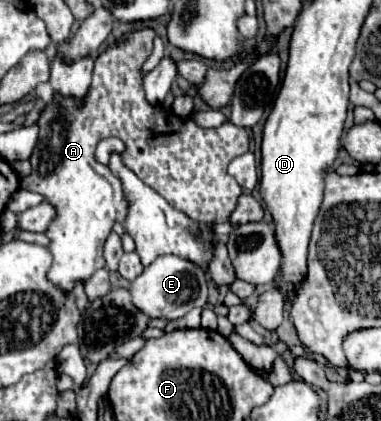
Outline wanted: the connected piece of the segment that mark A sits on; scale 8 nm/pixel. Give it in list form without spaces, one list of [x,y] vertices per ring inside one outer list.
[[[143,27],[121,35],[115,45],[107,47],[95,59],[93,81],[85,97],[73,99],[55,93],[51,107],[45,105],[39,115],[37,121],[39,141],[29,159],[33,171],[29,177],[21,179],[21,187],[45,195],[45,199],[57,207],[57,219],[47,229],[47,237],[51,239],[49,249],[53,255],[53,265],[47,277],[63,291],[71,291],[75,281],[87,281],[97,269],[105,267],[103,259],[105,239],[109,237],[113,223],[115,221],[123,223],[127,217],[129,201],[123,195],[121,179],[117,179],[117,175],[113,175],[113,171],[109,171],[107,165],[101,165],[95,159],[95,147],[105,137],[119,137],[121,141],[125,141],[125,151],[121,153],[125,167],[129,167],[145,185],[155,189],[163,199],[167,199],[175,209],[183,211],[191,219],[201,223],[227,223],[229,215],[237,207],[241,187],[227,173],[227,165],[231,163],[231,159],[243,155],[249,149],[249,133],[245,131],[245,127],[237,127],[229,121],[225,121],[221,127],[205,129],[197,125],[193,115],[179,117],[171,109],[165,109],[163,105],[149,103],[143,91],[141,67],[153,51],[153,39],[155,39],[153,27]]]

